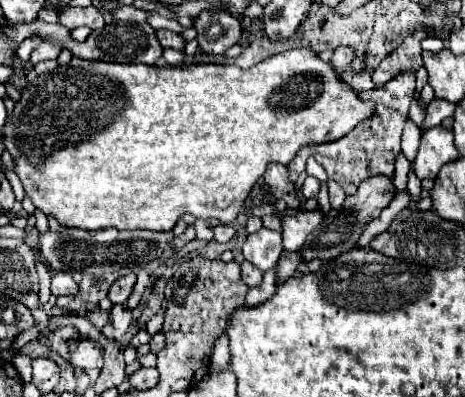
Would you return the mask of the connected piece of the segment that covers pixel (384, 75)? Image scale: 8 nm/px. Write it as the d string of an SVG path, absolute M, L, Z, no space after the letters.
M414 32L412 36L408 36L406 40L402 40L402 44L388 54L380 66L372 72L372 82L376 86L386 84L388 80L392 80L396 74L400 74L402 70L412 70L416 72L422 66L422 48L420 48L420 40L424 38L424 32Z

